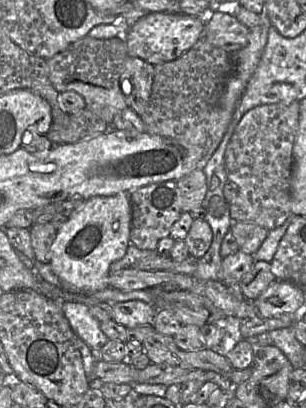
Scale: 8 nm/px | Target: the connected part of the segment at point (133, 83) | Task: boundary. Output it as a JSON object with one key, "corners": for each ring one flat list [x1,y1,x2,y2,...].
{"corners":[[127,57,121,74,121,90,127,106,142,116,149,105,154,66,138,57]]}

